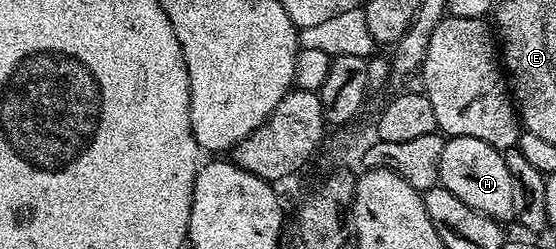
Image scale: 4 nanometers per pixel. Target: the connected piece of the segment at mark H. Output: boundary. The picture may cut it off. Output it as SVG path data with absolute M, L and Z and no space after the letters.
M471 136L449 138L439 160L440 185L446 186L463 204L483 212L501 224L509 224L521 213L521 189L507 168L505 155L483 140Z

